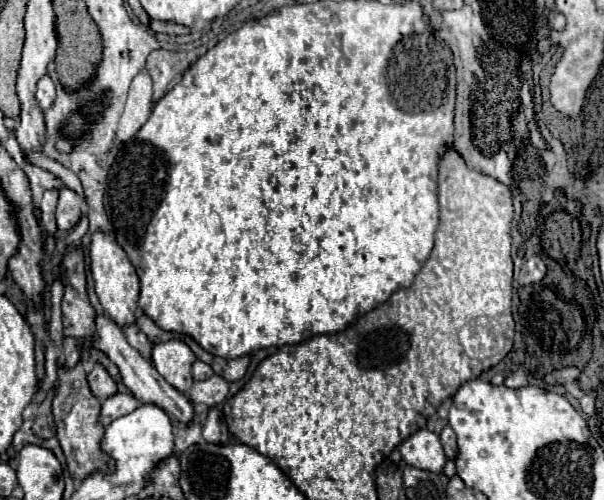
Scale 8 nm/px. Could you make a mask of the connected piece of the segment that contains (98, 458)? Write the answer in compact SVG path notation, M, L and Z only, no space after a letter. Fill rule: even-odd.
M59 364L57 382L59 384L55 388L55 398L53 398L53 420L57 426L57 438L63 448L69 472L73 474L73 478L85 478L97 470L99 472L113 470L113 460L105 452L99 450L99 440L101 440L101 434L105 432L97 420L101 402L97 398L93 398L91 390L89 390L83 364L77 364L73 368Z

